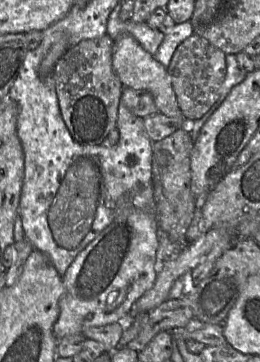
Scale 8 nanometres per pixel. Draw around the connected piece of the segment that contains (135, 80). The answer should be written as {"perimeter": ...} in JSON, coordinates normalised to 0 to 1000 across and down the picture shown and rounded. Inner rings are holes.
{"perimeter":[[[469,99],[438,116],[431,182],[477,243],[573,251],[615,312],[646,323],[708,329],[704,359],[715,359],[719,334],[742,334],[712,329],[700,318],[642,191],[592,155],[558,141],[515,102]]]}

